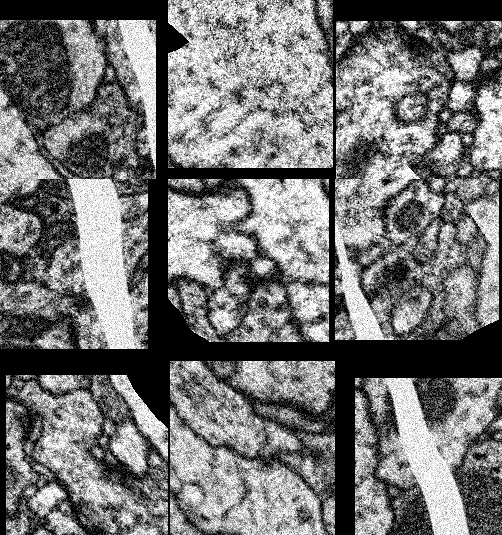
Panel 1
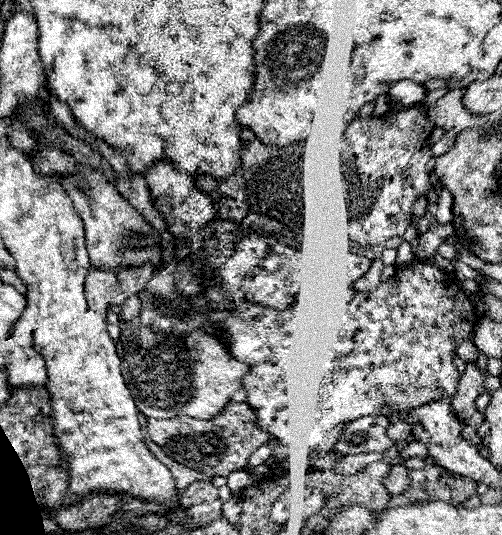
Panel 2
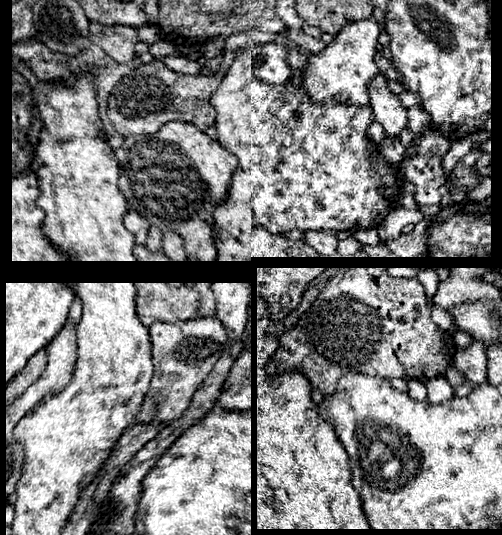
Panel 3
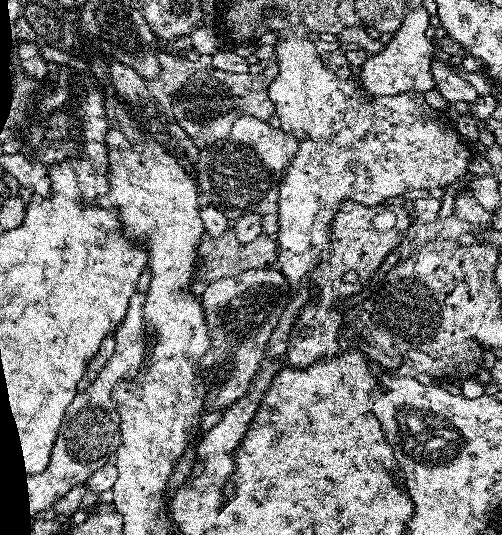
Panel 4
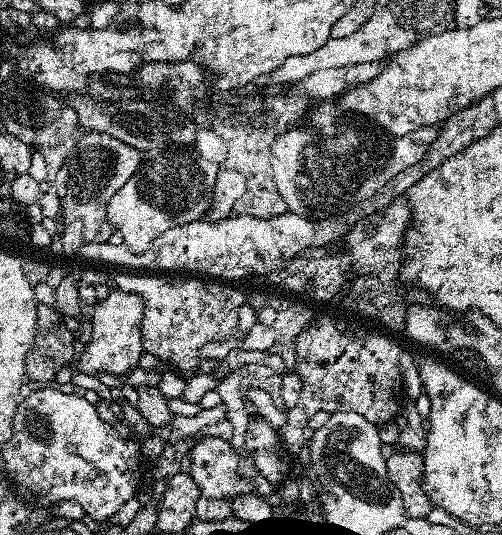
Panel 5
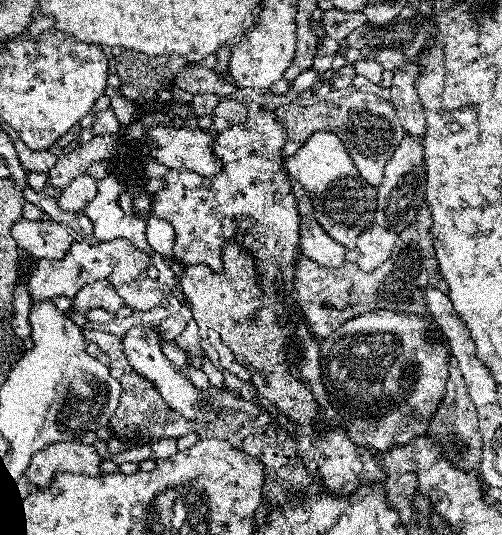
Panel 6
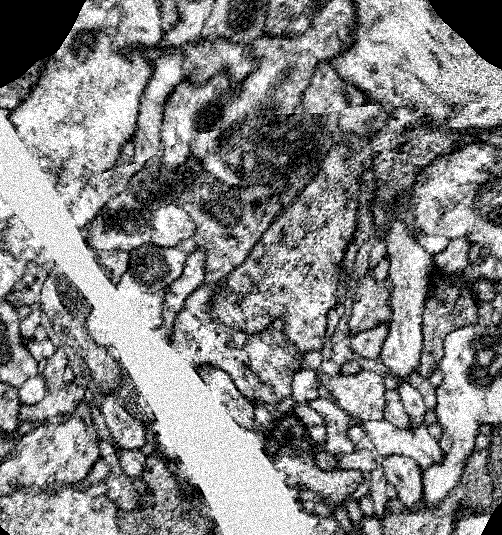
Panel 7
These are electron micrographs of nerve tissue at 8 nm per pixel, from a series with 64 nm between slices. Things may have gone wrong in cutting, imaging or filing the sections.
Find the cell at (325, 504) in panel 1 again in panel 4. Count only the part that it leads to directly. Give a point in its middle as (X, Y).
(218, 257)

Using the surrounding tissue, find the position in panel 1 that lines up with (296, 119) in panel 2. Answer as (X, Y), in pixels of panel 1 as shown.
(451, 451)

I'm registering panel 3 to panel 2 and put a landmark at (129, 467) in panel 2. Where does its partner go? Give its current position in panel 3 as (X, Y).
(77, 89)

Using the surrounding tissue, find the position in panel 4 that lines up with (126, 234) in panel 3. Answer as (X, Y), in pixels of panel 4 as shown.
(198, 234)

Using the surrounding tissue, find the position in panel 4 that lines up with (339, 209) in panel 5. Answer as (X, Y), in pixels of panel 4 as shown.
(277, 315)

